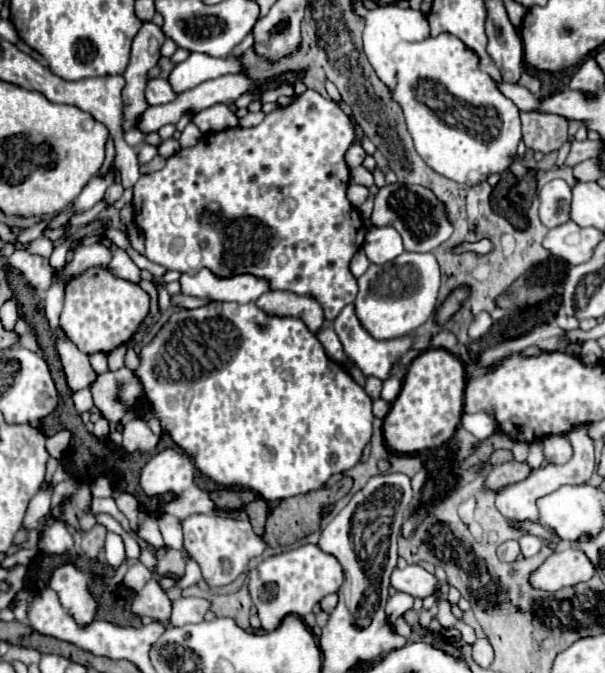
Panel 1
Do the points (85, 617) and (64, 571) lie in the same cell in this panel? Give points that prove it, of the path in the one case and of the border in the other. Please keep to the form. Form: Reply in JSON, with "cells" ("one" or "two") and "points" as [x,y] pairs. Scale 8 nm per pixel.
{"cells":"one","points":[[76,592]]}

